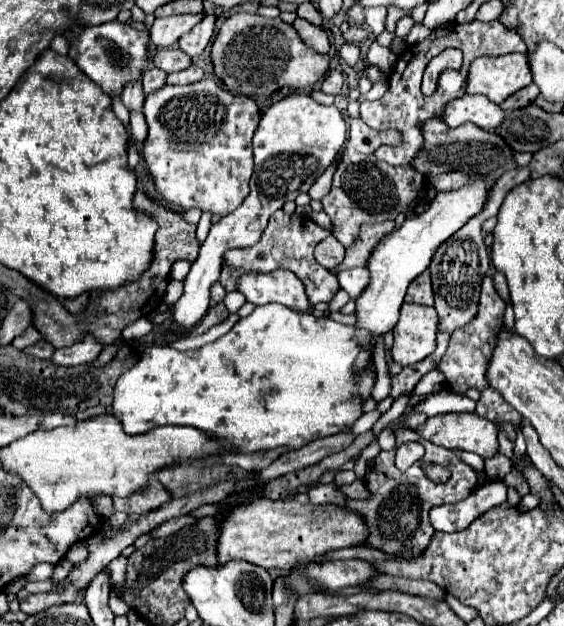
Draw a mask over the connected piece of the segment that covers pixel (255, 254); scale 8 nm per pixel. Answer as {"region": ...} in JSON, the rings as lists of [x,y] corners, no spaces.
{"region":[[[282,210],[274,212],[274,216],[268,222],[268,228],[260,236],[260,240],[250,246],[250,248],[232,248],[224,254],[222,269],[220,274],[220,283],[227,292],[236,291],[238,276],[250,271],[255,273],[268,273],[277,268],[288,268],[292,270],[304,284],[308,302],[314,306],[318,302],[330,302],[337,291],[340,289],[336,275],[330,270],[322,268],[314,260],[314,248],[320,240],[330,236],[328,230],[320,228],[314,220],[302,218],[302,216],[288,216]]]}

